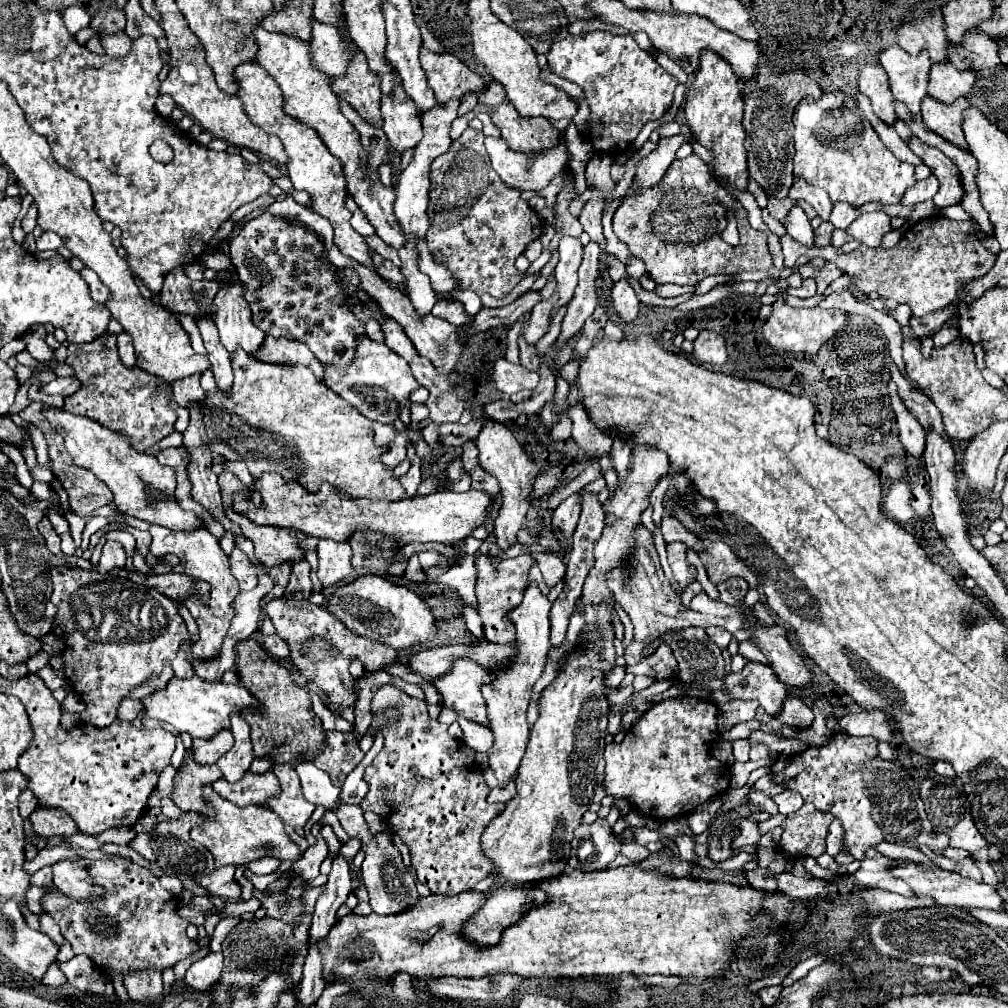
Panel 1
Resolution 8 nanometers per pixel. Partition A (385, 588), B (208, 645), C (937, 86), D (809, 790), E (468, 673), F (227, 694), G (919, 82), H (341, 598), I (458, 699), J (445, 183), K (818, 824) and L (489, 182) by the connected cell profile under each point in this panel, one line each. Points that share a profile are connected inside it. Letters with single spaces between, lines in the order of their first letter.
A H
B
C
D
E I
F
G
J L
K

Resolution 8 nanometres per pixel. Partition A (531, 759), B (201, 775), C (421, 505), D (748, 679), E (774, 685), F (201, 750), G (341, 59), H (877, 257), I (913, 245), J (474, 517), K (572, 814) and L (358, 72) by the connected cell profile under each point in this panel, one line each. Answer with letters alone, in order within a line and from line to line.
A K
B
C J
D E
F
G
H I
L

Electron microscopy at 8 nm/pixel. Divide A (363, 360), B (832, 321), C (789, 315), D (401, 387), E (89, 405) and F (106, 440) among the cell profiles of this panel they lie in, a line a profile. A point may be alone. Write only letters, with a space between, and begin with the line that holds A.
A D
B C
E
F

